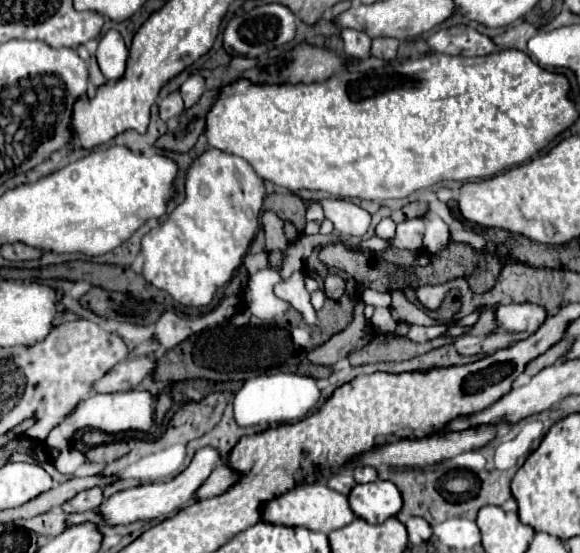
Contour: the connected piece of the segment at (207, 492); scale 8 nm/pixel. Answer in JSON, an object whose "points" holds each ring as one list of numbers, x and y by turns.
{"points":[[219,464,213,470,213,474,209,476,209,480,197,490,197,498,205,500,205,498,219,496,219,494,227,492,239,478,241,478,241,474,237,474,233,468,229,468,227,464]]}

